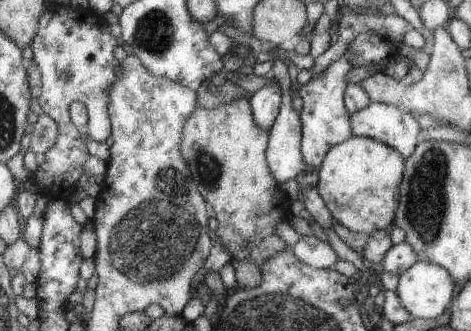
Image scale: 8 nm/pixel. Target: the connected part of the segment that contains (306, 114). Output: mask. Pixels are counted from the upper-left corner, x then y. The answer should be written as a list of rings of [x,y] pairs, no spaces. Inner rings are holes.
[[[344,50],[343,54],[328,64],[327,68],[325,68],[317,78],[298,88],[297,95],[301,98],[302,102],[301,112],[298,114],[300,122],[300,154],[304,168],[295,176],[294,180],[297,181],[300,190],[316,185],[318,182],[317,172],[327,150],[351,137],[349,134],[349,115],[345,111],[342,100],[343,90],[345,90],[345,86],[347,86],[345,83],[345,76],[347,76],[347,73],[351,68],[351,58],[345,54]]]

